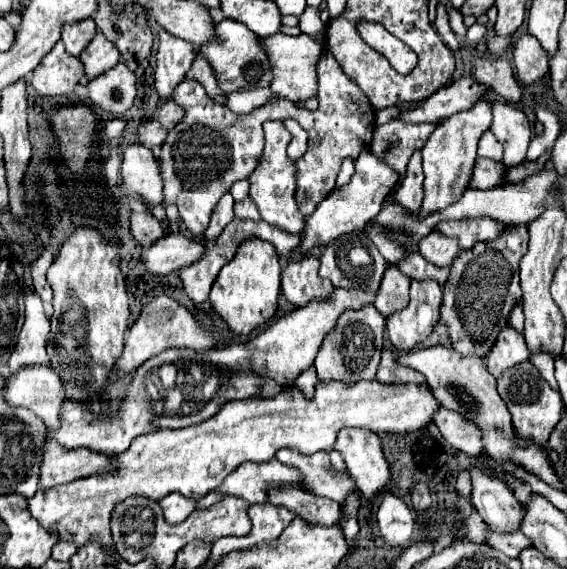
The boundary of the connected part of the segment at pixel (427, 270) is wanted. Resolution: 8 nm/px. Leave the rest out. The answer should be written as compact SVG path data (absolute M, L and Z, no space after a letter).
M418 251L408 253L408 257L404 257L404 261L400 261L396 267L410 279L436 279L440 285L444 285L450 275L450 267L436 267L424 261Z

